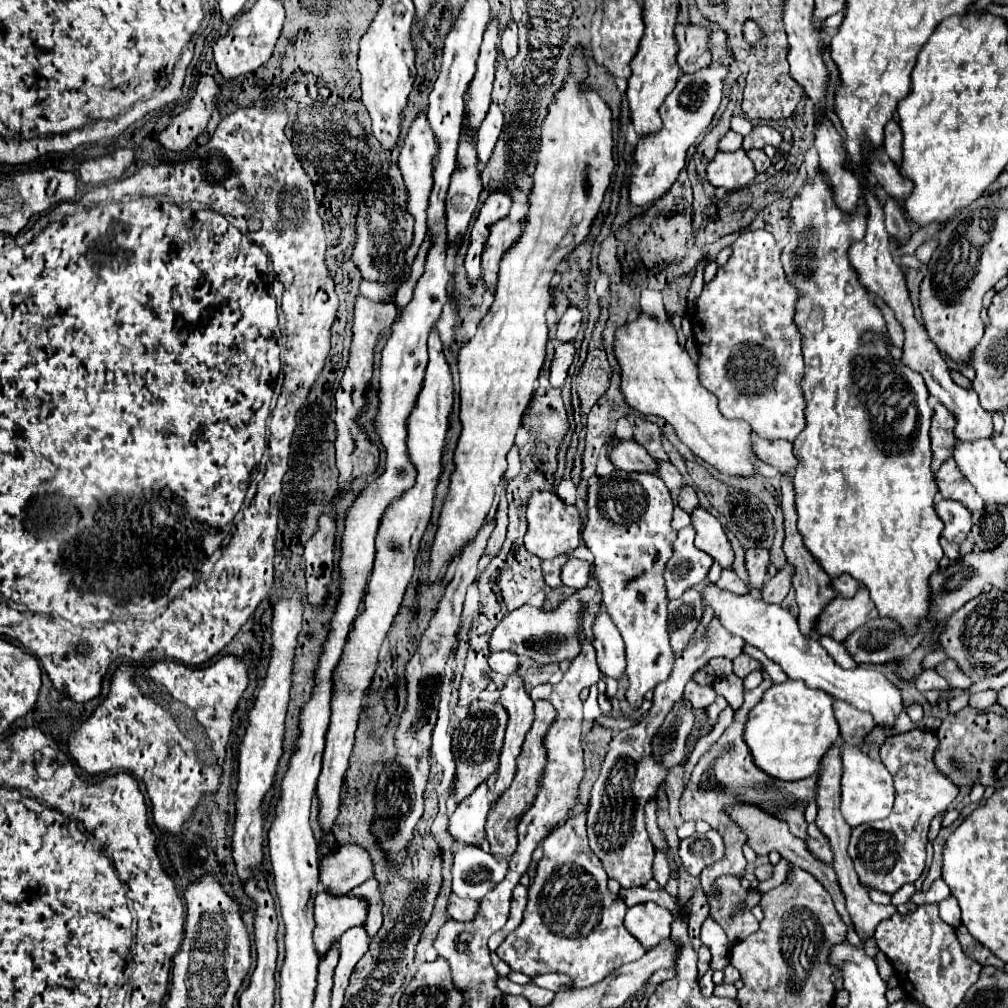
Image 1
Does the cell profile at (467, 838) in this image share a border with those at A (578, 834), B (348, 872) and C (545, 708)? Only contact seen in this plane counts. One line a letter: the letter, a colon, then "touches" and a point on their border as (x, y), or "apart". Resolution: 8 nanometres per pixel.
A: apart
B: apart
C: touches (487, 815)

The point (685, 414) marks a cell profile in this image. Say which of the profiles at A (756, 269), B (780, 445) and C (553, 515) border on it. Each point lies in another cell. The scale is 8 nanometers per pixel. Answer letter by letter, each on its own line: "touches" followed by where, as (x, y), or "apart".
A: touches (717, 401)
B: touches (752, 447)
C: apart

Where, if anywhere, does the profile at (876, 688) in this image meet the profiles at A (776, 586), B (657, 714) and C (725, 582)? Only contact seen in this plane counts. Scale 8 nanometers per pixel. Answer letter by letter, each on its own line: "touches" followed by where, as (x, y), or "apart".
A: touches (766, 602)
B: touches (728, 630)
C: touches (728, 590)

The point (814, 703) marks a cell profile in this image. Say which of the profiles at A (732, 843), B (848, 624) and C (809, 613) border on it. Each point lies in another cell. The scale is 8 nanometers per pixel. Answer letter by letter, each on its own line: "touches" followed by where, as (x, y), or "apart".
A: touches (751, 754)
B: apart
C: apart

